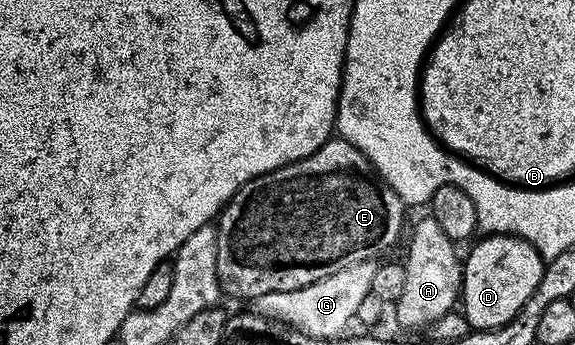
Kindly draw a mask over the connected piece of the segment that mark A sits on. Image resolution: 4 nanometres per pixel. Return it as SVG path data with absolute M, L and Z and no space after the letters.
M426 214L410 232L410 245L406 248L407 277L404 292L393 305L394 316L406 328L422 328L434 325L439 318L448 314L459 303L462 290L462 260L455 241L440 230L440 222Z

